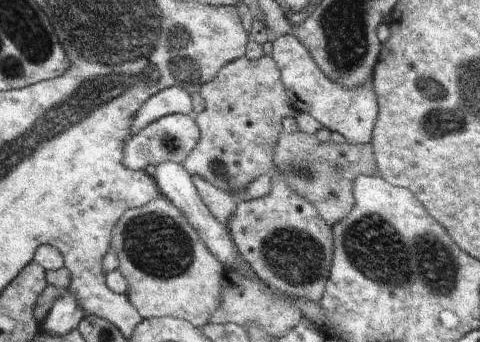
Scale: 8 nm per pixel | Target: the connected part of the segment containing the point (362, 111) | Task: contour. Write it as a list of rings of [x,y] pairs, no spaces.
[[[292,35],[272,39],[272,59],[280,71],[280,78],[291,105],[296,111],[308,113],[329,131],[336,131],[353,145],[370,144],[377,119],[378,105],[373,85],[367,83],[357,89],[343,89],[324,76],[308,49]]]

